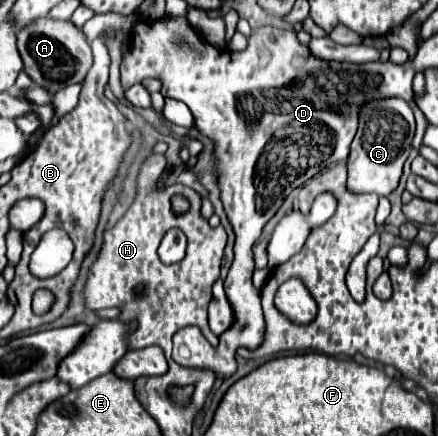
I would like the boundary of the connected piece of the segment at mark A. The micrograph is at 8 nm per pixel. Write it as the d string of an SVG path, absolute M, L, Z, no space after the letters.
M41 17L25 25L17 33L17 49L21 53L25 73L33 79L33 83L45 87L51 95L67 85L81 83L93 61L91 47L81 29L77 29L71 21L55 21L51 17Z

